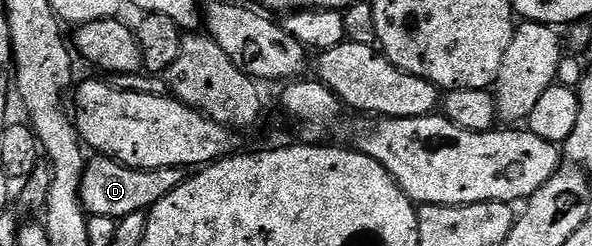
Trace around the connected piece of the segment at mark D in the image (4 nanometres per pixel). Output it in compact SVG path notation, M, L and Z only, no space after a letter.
M96 156L85 165L84 175L80 180L80 203L89 215L110 216L122 219L131 213L147 212L162 196L174 192L178 184L186 177L185 171L179 166L158 168L157 170L135 170L115 162L112 158Z

